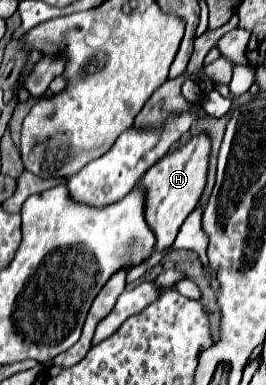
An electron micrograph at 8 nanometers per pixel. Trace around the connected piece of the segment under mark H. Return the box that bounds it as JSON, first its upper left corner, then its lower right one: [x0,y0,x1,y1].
[139,136,211,252]

